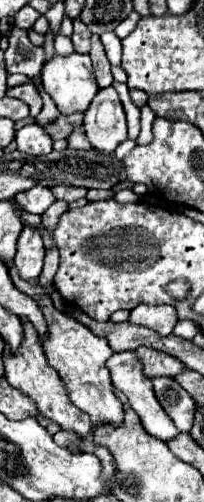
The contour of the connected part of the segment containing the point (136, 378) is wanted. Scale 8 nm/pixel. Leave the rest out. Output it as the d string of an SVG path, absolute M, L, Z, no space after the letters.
M116 352L108 362L106 362L110 374L112 374L112 384L128 398L128 404L130 408L140 416L140 422L144 426L144 430L162 440L162 442L168 442L172 440L174 436L178 436L178 428L174 428L174 422L168 418L168 414L162 410L162 406L158 404L156 396L154 396L154 390L152 390L152 384L150 384L150 378L146 378L142 374L142 362L136 358L134 352Z

